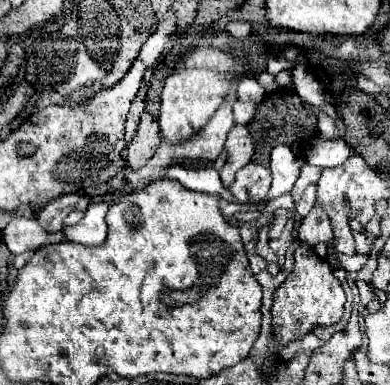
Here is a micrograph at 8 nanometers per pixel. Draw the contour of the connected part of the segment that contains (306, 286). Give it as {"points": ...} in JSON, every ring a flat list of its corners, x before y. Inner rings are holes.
{"points":[[300,244,294,254,294,270,274,292,272,300,272,338,278,344,304,338,318,326,332,326,344,314,346,294,332,274,328,260,320,258,308,244]]}

